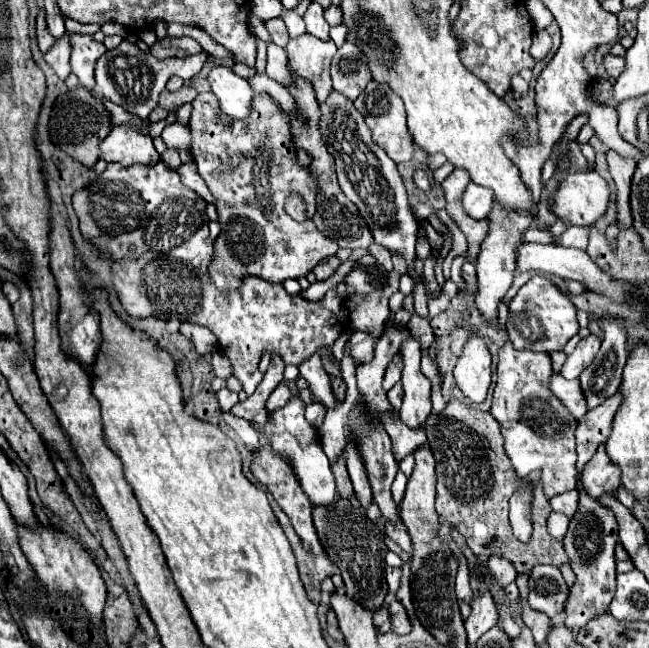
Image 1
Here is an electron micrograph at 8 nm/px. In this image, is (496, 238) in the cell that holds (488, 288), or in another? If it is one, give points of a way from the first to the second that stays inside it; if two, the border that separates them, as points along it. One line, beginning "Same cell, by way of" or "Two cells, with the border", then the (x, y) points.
Same cell, by way of (492, 263)

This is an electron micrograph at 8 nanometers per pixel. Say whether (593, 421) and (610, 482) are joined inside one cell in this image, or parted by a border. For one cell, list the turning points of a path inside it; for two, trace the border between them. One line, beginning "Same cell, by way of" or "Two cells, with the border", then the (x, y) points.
Two cells, with the border (579, 478), (580, 474), (583, 472), (583, 469), (587, 466), (587, 463), (589, 463), (589, 461), (595, 456), (597, 449), (602, 444), (605, 443)

